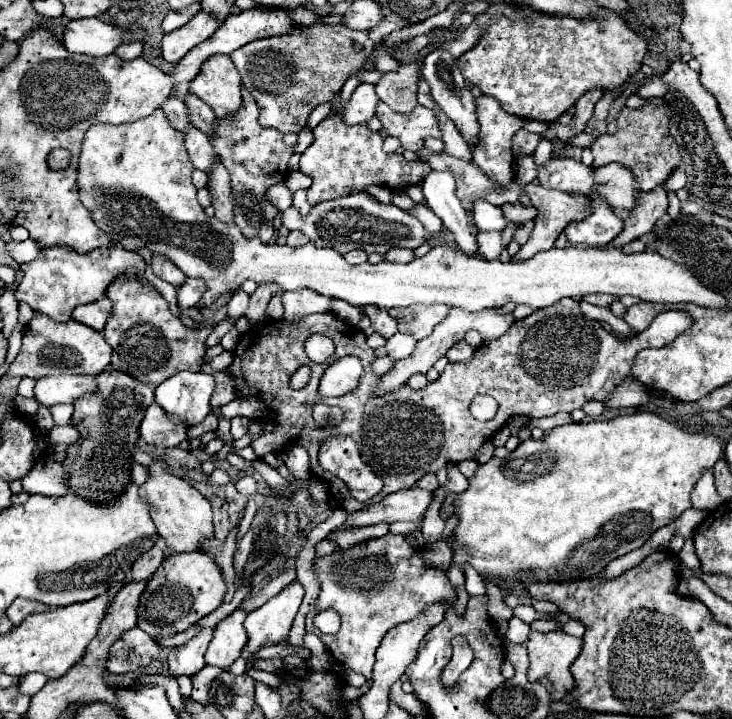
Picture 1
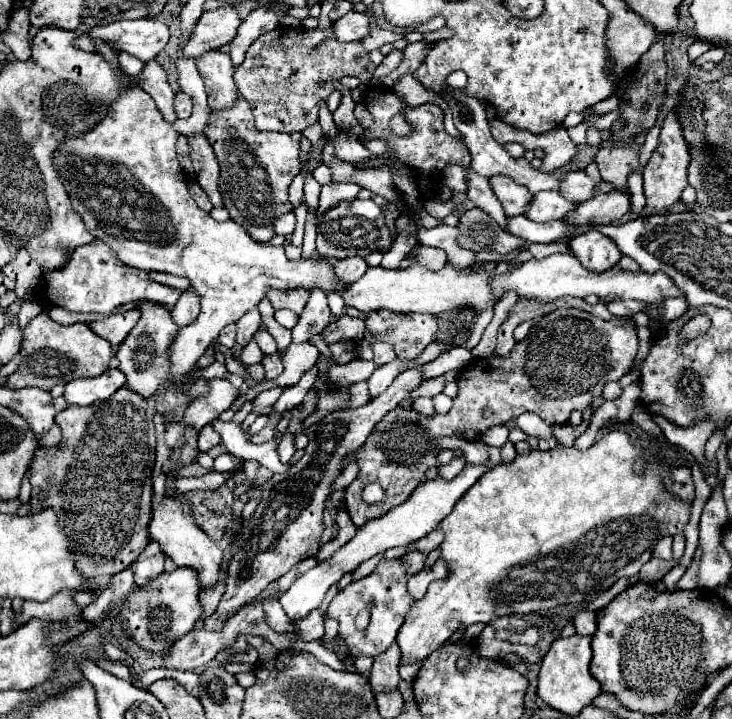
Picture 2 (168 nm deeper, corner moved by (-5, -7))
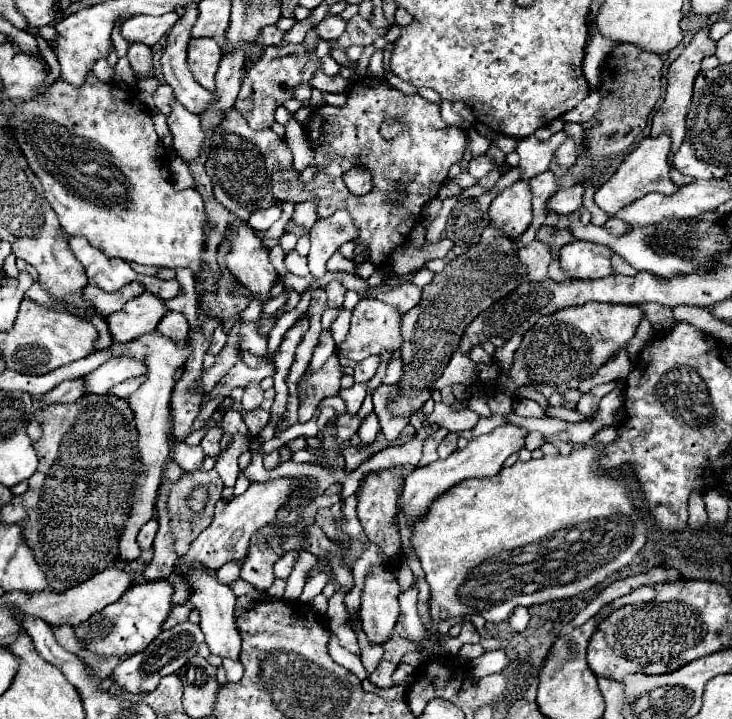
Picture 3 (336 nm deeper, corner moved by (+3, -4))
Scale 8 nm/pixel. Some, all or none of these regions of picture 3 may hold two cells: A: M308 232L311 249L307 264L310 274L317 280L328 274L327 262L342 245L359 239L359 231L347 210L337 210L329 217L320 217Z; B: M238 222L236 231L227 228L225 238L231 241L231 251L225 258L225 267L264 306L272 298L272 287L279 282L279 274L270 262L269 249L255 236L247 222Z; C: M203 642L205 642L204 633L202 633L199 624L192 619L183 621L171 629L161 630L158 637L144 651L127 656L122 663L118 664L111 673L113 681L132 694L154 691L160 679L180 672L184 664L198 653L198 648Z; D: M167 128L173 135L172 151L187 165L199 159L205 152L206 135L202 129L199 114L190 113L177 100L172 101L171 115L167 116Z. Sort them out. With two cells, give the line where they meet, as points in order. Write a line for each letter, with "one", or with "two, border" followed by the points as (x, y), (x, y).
A: one
B: one
C: one
D: one

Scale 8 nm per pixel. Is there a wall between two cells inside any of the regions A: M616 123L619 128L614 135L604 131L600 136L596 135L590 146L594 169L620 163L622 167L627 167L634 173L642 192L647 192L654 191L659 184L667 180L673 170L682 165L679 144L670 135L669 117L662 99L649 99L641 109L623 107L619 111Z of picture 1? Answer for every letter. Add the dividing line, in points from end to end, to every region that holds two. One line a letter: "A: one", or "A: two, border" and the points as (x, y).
A: one

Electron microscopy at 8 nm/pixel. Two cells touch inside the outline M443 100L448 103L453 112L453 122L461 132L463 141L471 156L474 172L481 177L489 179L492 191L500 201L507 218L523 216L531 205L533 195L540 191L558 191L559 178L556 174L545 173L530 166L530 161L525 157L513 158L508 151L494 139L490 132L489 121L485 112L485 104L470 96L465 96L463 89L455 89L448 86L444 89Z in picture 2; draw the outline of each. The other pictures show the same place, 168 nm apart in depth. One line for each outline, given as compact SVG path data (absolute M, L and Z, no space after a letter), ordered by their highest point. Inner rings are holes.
M450 86L444 89L443 100L448 103L453 112L453 122L459 132L461 132L463 141L470 152L471 163L469 167L472 167L474 172L477 172L481 177L487 179L497 175L505 176L508 179L512 179L512 181L519 182L522 186L526 186L528 190L531 190L532 195L538 194L540 191L558 191L559 178L556 174L545 173L540 169L534 169L530 166L530 161L525 157L513 158L513 156L503 148L503 145L494 139L490 132L489 121L487 120L487 114L485 112L485 104L476 100L476 98L465 96L463 89L455 89Z
M502 175L491 177L489 181L507 218L525 215L533 200L531 190Z

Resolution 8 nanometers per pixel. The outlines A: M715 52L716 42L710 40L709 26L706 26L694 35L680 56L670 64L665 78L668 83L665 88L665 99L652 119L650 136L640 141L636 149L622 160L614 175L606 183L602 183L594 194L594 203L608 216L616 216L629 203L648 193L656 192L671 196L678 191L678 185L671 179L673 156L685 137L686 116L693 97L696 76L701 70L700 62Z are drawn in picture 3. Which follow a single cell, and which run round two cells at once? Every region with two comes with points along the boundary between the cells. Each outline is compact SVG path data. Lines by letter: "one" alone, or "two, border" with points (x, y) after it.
A: two, border (649, 136), (666, 134), (669, 137), (669, 152), (666, 160), (671, 165)

